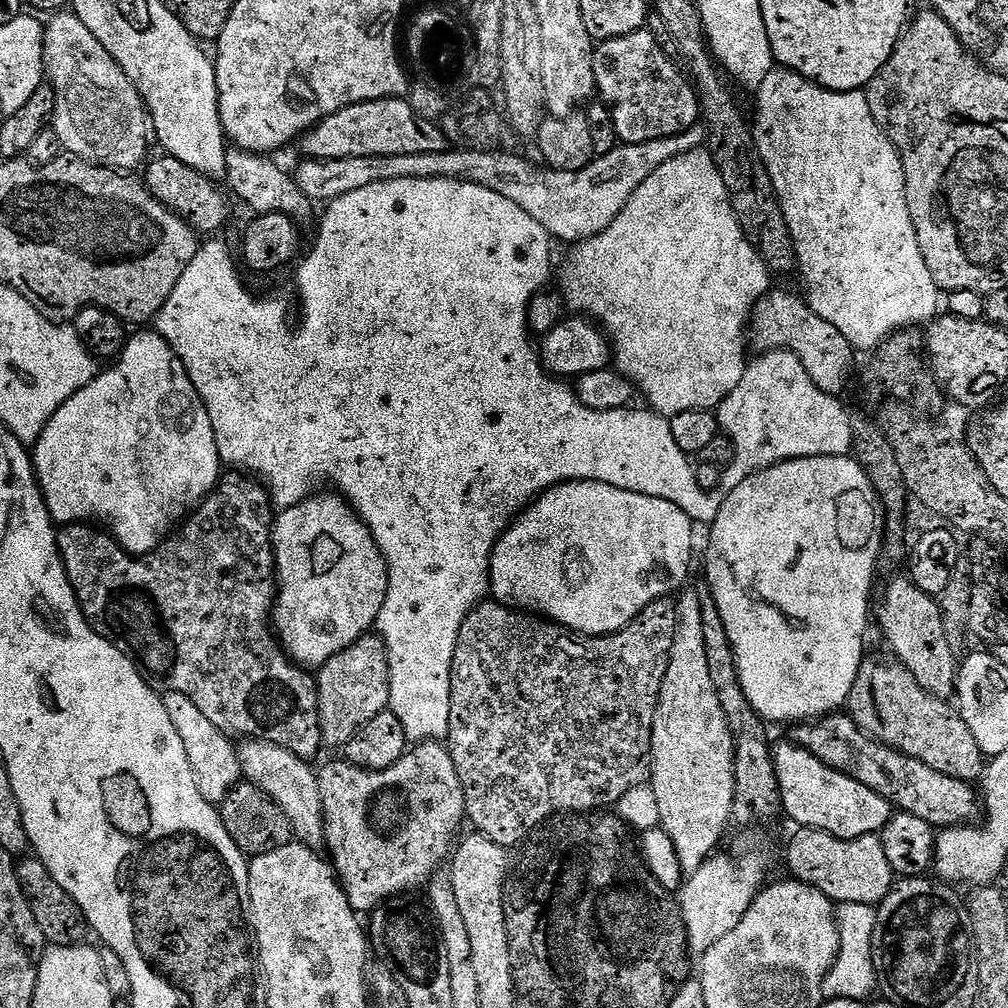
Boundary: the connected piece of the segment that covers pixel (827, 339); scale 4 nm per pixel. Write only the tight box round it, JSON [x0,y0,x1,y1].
[748,288,856,396]

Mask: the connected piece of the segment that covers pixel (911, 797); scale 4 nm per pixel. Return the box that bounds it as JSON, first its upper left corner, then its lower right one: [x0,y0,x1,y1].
[791,715,982,830]

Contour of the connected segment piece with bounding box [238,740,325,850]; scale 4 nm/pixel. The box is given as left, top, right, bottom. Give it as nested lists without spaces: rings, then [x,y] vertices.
[[[245,740],[239,745],[238,751],[243,779],[262,789],[280,807],[290,822],[293,837],[308,848],[323,849],[324,811],[320,781],[317,773],[308,769],[309,761],[290,754],[290,750],[282,750],[282,746],[274,746],[261,740]]]

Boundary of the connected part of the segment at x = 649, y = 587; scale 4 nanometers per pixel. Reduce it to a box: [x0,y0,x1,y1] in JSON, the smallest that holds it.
[488,480,694,637]

